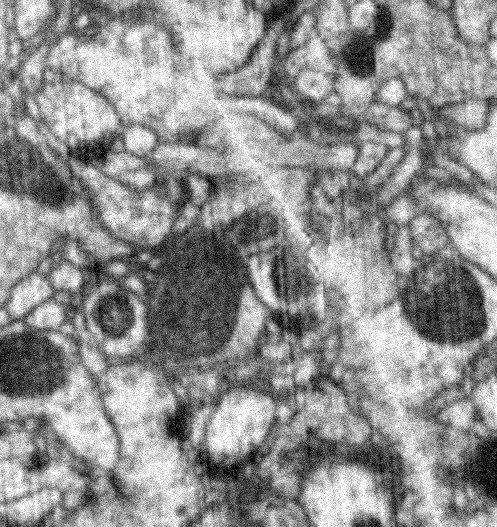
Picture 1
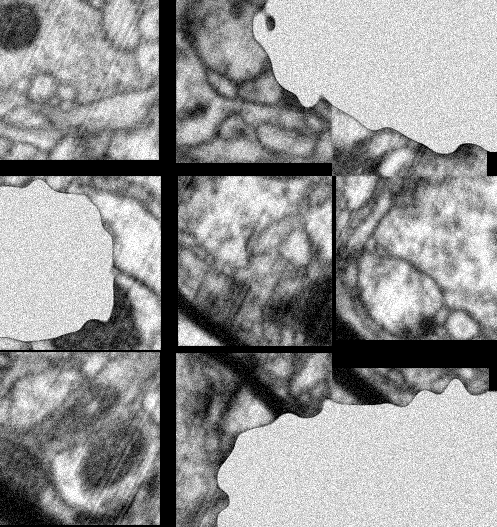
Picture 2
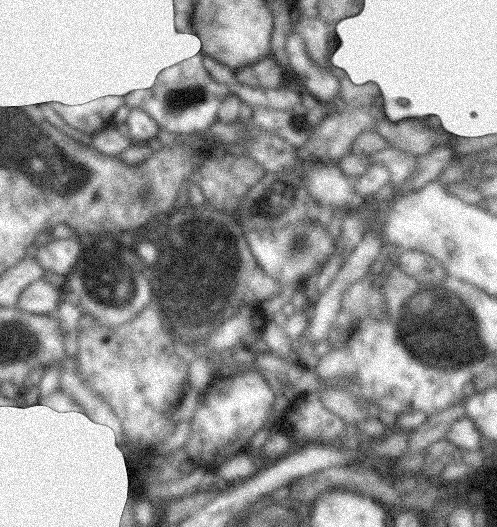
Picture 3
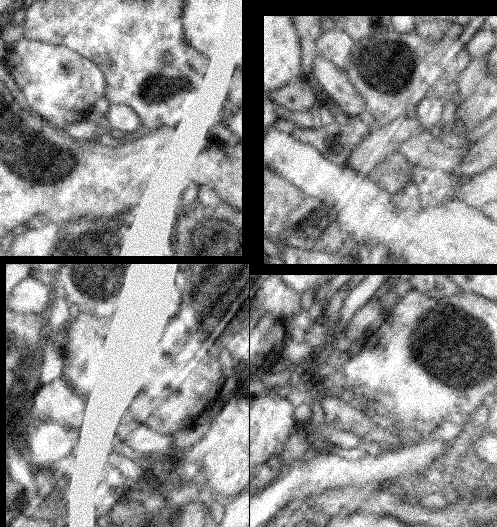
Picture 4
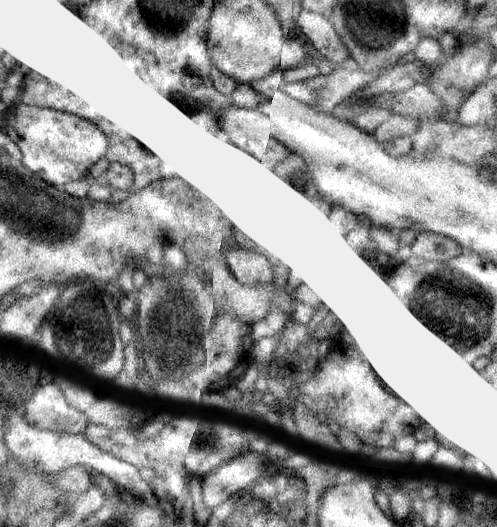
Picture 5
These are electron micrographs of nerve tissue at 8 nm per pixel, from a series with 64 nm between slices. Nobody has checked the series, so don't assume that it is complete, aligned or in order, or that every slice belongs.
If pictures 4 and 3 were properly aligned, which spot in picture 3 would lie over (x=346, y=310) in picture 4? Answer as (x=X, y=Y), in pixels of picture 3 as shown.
(x=331, y=295)

